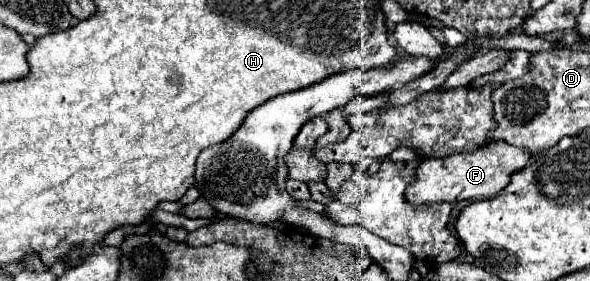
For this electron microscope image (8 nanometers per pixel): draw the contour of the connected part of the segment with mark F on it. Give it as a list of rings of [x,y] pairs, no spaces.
[[[506,142],[486,144],[470,154],[452,154],[446,158],[424,158],[416,168],[416,178],[406,188],[406,202],[414,206],[432,206],[436,202],[466,202],[474,198],[492,198],[506,188],[508,178],[526,168],[532,162],[532,154],[524,148],[510,146]]]

